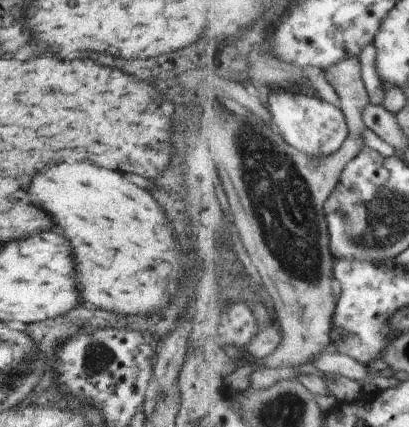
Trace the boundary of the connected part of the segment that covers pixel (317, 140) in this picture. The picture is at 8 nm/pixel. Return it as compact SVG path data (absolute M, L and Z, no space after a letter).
M273 88L269 95L269 112L275 126L287 142L311 156L327 158L339 152L351 136L347 114L342 107L337 107L321 97L307 93L291 93L280 88Z

